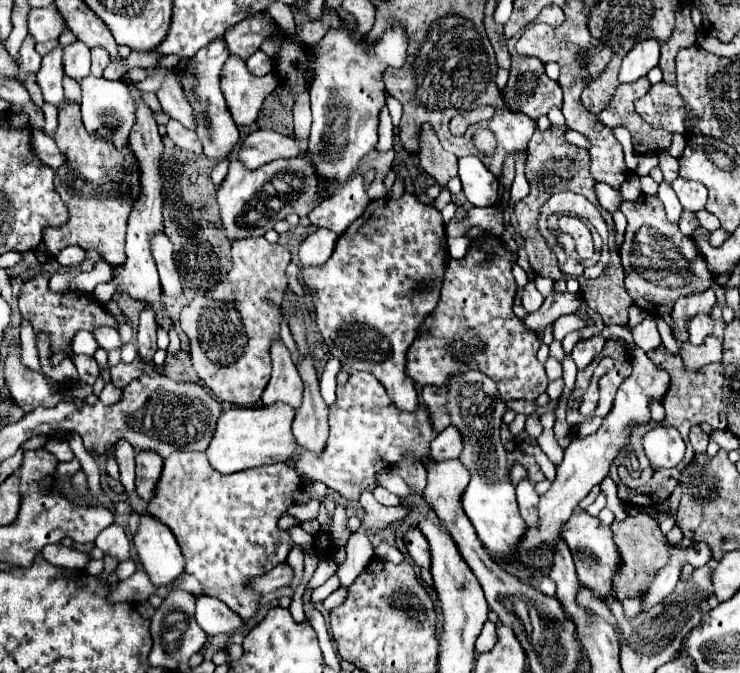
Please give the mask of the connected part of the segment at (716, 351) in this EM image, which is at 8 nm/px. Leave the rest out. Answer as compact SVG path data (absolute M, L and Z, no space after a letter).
M708 336L700 346L694 346L690 342L682 344L680 356L684 360L684 366L688 370L702 370L704 366L712 364L712 362L720 362L722 360L722 342L714 336Z

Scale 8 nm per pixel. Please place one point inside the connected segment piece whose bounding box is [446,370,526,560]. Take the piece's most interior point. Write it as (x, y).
(489, 500)

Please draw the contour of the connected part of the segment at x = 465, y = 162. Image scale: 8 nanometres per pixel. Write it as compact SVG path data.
M464 156L458 160L460 180L466 200L474 206L492 206L498 200L498 180L482 164L478 156Z

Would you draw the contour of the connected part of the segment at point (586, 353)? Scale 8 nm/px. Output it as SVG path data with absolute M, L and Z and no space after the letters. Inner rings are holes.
M596 334L588 340L580 340L572 352L572 360L576 362L578 370L584 370L594 360L594 356L598 356L602 352L602 348L604 348L604 338L600 334Z

